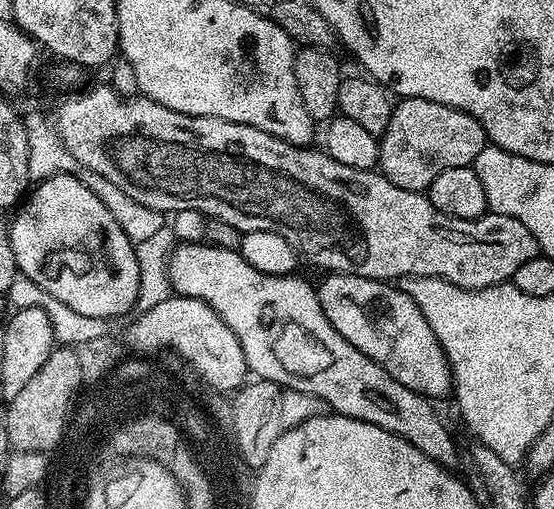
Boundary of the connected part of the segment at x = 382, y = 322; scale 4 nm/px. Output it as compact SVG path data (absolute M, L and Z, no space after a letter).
M326 273L315 289L319 304L331 320L335 332L350 342L363 356L375 360L399 384L409 386L430 400L450 397L453 388L453 370L447 356L431 332L431 324L421 309L404 289L380 278L364 278L354 274Z

